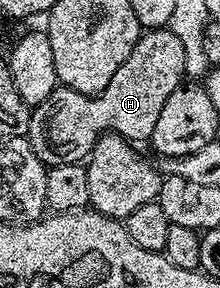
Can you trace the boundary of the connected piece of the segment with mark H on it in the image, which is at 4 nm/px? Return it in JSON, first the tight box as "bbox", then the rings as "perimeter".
{"bbox":[25,27,186,168],"perimeter":[[[170,27],[144,31],[137,46],[133,46],[133,54],[121,62],[121,70],[113,74],[109,86],[105,86],[99,95],[86,96],[60,86],[49,94],[49,98],[45,98],[45,102],[32,107],[25,139],[33,146],[33,154],[37,154],[43,164],[52,168],[72,163],[71,132],[76,142],[84,144],[87,150],[98,142],[104,132],[116,132],[132,142],[150,141],[153,126],[157,126],[157,118],[165,101],[179,84],[184,83],[186,76],[185,46],[181,46],[181,38],[177,38]]]}

